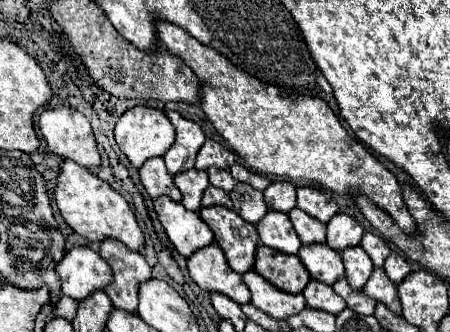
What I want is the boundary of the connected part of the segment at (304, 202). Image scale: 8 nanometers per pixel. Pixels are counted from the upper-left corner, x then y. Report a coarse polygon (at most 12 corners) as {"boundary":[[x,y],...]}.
{"boundary":[[298,187],[298,207],[322,223],[336,201],[316,187]]}

